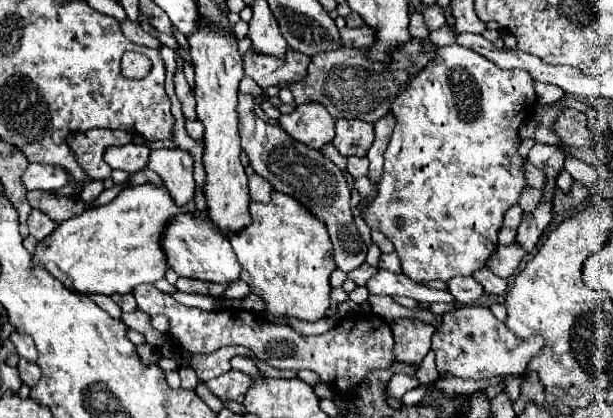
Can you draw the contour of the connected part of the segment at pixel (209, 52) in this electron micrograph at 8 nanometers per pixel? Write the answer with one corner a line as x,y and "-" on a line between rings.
201,27
189,37
191,57
195,67
195,99
197,99
197,117
205,127
205,199
207,199
207,217
221,229
223,235
239,233
247,225
251,225
249,215
249,189
247,175
239,161
241,145
237,131
237,87
243,79
243,61
237,51
237,39
231,33
217,33
213,29

